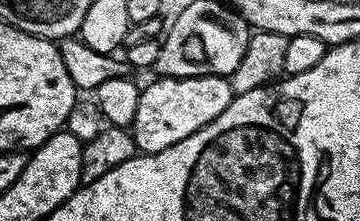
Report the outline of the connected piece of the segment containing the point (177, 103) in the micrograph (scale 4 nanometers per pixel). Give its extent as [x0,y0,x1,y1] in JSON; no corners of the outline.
[131,77,234,153]

